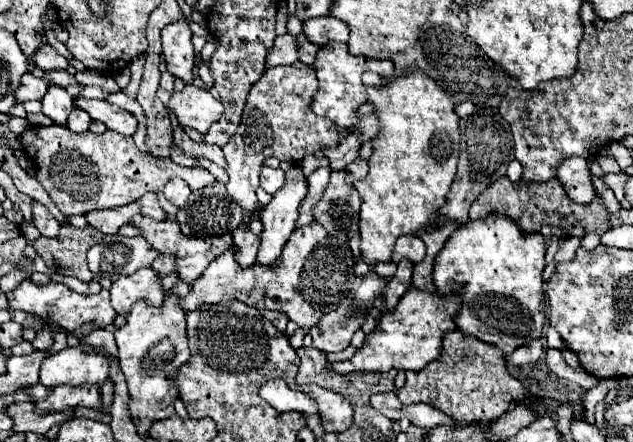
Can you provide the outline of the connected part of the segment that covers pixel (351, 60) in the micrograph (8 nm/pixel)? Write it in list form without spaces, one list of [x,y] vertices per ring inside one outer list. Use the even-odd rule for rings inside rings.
[[[328,43],[320,47],[316,53],[316,61],[312,63],[318,79],[318,91],[312,97],[312,111],[316,115],[328,117],[334,125],[348,129],[356,123],[356,109],[366,103],[366,87],[362,83],[362,73],[372,69],[380,73],[382,79],[390,79],[394,75],[394,63],[388,59],[364,59],[364,55],[350,55],[344,43]]]

